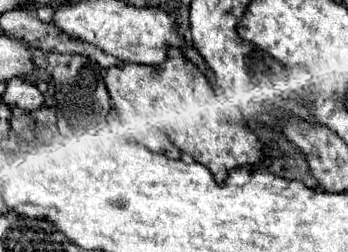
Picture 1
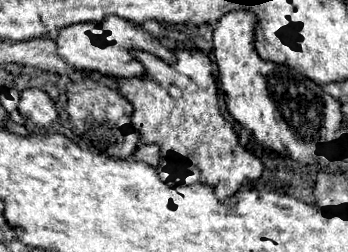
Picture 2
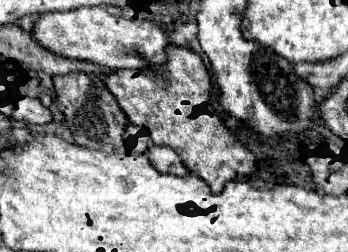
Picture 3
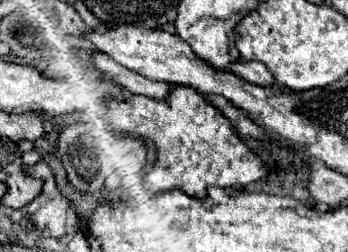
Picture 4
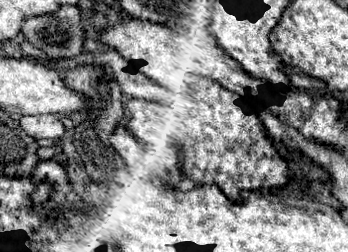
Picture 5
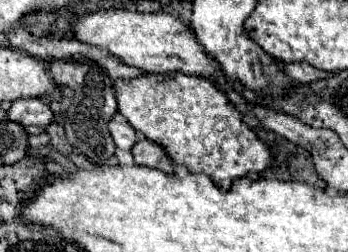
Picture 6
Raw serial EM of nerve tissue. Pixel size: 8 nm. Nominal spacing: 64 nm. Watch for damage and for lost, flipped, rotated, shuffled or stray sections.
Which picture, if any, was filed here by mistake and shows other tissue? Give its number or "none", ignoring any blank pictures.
none

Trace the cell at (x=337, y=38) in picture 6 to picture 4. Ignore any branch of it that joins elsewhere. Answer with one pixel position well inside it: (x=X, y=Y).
(x=305, y=45)

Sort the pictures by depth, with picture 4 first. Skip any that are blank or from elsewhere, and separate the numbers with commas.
4, 5, 6, 1, 3, 2

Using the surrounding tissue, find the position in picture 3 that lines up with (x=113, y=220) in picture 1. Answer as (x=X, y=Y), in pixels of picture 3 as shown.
(x=117, y=237)

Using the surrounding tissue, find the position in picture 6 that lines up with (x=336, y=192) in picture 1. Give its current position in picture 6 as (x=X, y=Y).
(x=339, y=193)

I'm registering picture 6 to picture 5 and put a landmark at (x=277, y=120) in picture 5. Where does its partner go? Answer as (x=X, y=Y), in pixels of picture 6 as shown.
(x=261, y=109)

